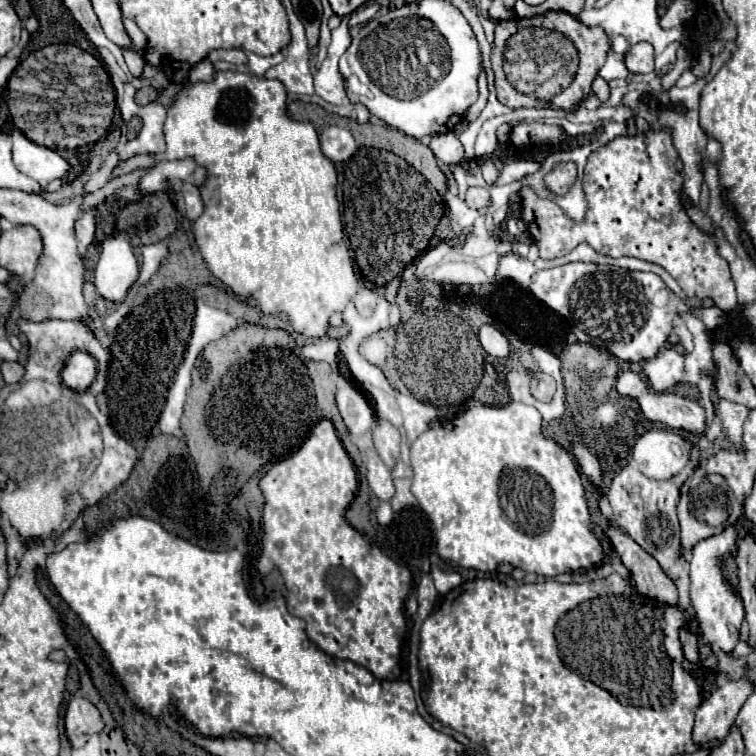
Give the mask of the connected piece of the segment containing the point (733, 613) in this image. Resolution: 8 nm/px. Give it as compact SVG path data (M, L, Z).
M727 526L721 534L701 540L691 552L691 606L695 608L699 628L709 646L717 650L731 652L739 640L739 628L745 618L743 600L731 582L723 576L725 554L737 552L737 526Z

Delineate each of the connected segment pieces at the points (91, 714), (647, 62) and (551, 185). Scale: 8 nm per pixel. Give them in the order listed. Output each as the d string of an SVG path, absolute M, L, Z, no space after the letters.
M73 696L65 714L65 732L73 748L83 746L91 734L101 730L99 710L85 698Z
M639 42L625 54L625 66L633 74L645 74L653 70L653 48L647 42Z
M559 164L545 177L544 184L555 194L563 195L569 191L576 178L577 168L575 168L575 164Z

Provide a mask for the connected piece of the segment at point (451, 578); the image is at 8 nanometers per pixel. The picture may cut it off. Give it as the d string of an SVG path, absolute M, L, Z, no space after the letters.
M433 570L433 580L435 580L435 588L441 594L447 594L449 590L453 590L455 586L459 586L463 580L457 572L441 572L441 570Z

